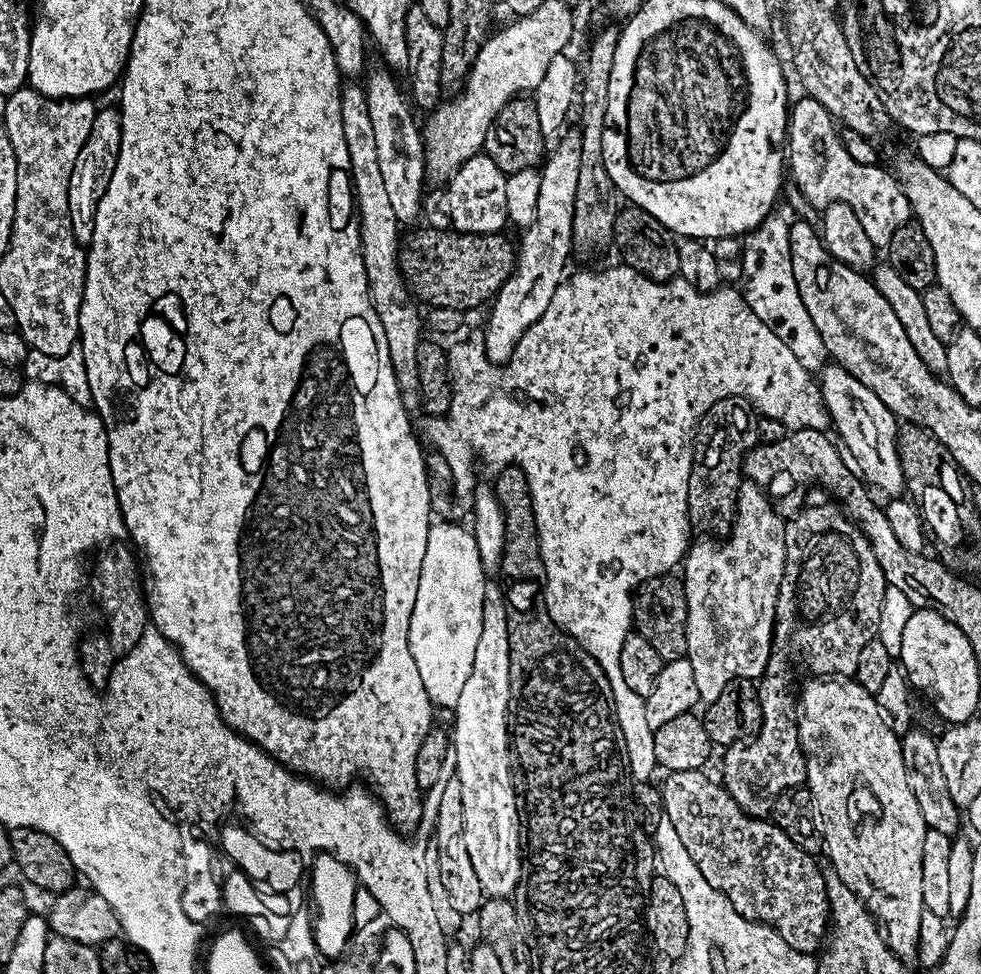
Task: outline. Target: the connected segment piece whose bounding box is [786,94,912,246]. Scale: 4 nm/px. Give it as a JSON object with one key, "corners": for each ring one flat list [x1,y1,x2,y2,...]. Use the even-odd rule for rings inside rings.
{"corners":[[809,94,791,105,786,124,786,164,790,174,792,170,795,191,816,210,834,200,849,204,872,245,887,246,894,230,912,216,910,202,895,175,891,171,883,172,876,164,854,162,840,142,833,116]]}

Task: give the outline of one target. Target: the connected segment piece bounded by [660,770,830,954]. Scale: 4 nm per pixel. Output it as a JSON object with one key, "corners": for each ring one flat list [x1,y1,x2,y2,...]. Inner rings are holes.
{"corners":[[696,770,670,772,663,777,664,784,660,788,663,815,668,815,672,823,669,824,671,831,676,833,688,856,694,858,700,878,722,893,738,914,757,924,771,926,794,950,815,953,821,947,822,937,830,924,824,872,812,861,815,859,790,842,790,838,786,838,786,834,771,819,748,815,741,810,738,802,734,802,734,798,730,798,723,783,716,781,715,784,704,775,703,771]]}

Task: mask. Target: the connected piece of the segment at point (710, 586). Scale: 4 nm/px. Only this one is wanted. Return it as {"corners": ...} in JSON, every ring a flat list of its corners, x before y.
{"corners":[[745,479,738,489,734,523,727,533,728,540,715,544,712,541,715,539,700,538,704,540,698,541,697,544,695,541,687,549,682,561,682,569,684,568,682,579,688,607,686,658,694,670,694,682,698,688,700,700,705,705,714,702,714,698,718,698,718,694,722,694,726,682,763,676,774,652,776,603,786,562,786,538,784,537,786,520,772,509,771,502,773,503,757,481]]}

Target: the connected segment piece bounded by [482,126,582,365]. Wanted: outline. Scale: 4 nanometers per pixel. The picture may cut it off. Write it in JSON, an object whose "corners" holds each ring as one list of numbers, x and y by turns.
{"corners":[[567,127,554,150,549,151,540,168,537,213,530,226,521,231,516,267,493,297,488,324,482,337,485,356,492,364,507,363,517,341,546,312,546,307,565,277,566,262,572,255,574,198,577,197,578,173,582,158,579,127]]}

